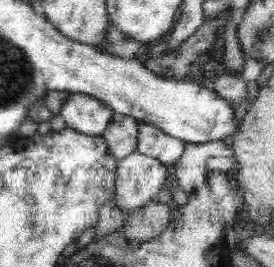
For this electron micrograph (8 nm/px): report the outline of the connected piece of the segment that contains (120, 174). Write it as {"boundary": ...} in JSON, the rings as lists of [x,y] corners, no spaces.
{"boundary":[[[138,151],[118,160],[116,178],[114,181],[115,205],[127,213],[139,210],[149,203],[156,200],[157,194],[161,188],[166,185],[167,166],[163,165],[158,159],[143,155]]]}

